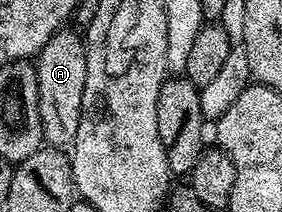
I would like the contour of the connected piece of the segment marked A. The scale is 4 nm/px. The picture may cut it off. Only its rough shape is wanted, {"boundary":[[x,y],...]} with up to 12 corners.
{"boundary":[[55,32],[34,60],[52,146],[76,139],[86,90],[81,33]]}

